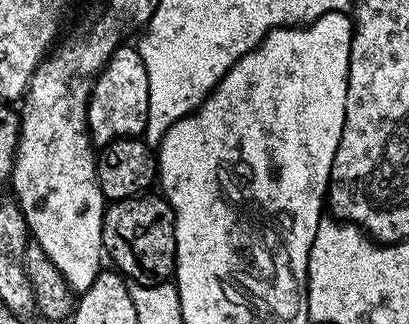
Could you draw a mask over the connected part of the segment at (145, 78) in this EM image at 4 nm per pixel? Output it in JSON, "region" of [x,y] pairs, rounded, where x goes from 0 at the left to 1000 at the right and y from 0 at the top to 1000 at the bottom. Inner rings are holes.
{"region":[[[293,142],[267,179],[267,191],[242,219],[242,238],[222,272],[222,299],[213,318],[213,401],[222,414],[225,448],[259,451],[281,432],[340,426],[357,410],[364,352],[364,228],[355,191],[345,191],[337,145]]]}

